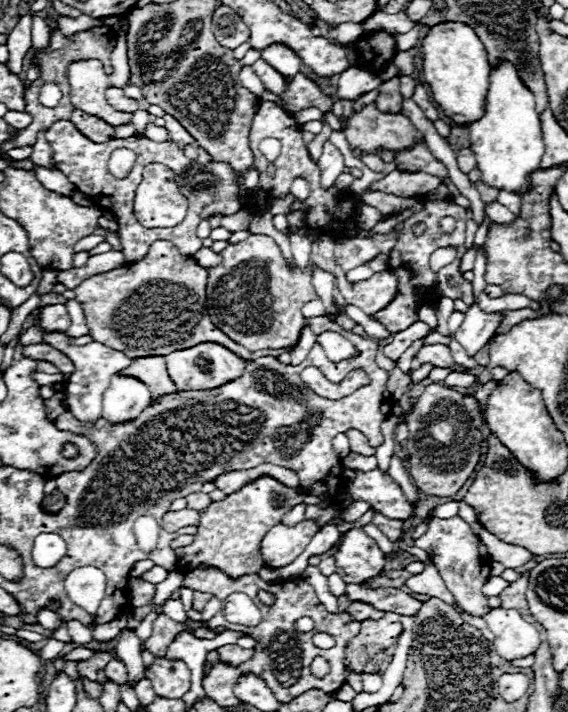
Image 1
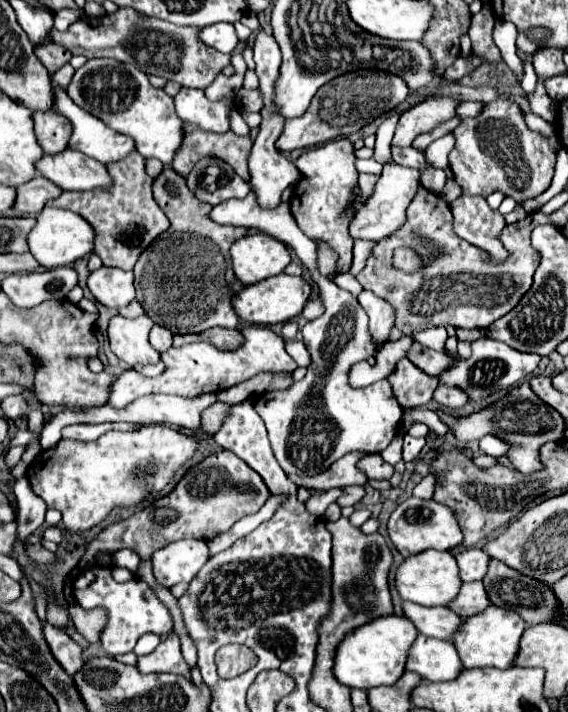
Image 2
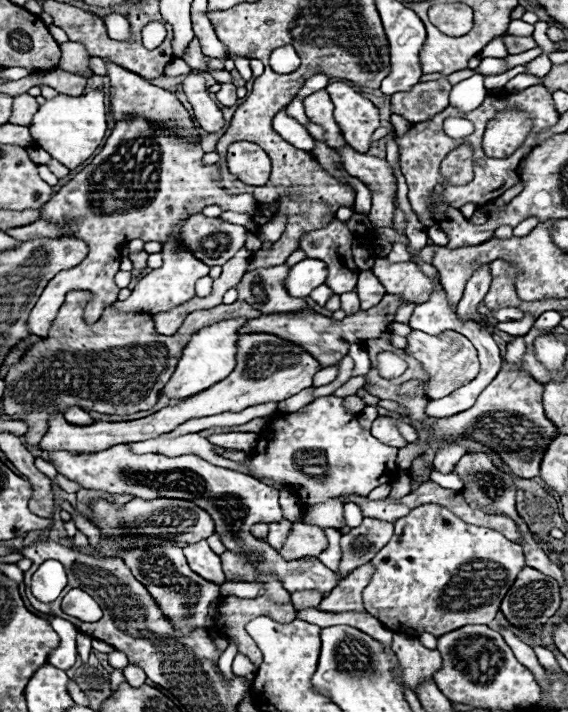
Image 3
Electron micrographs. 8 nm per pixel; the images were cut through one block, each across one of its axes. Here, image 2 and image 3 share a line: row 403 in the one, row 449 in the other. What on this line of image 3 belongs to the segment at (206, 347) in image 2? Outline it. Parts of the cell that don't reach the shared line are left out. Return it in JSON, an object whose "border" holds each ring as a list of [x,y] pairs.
{"border":[[[116,444],[104,452],[96,454],[70,454],[70,452],[54,452],[50,454],[52,462],[58,466],[58,472],[68,480],[80,482],[84,488],[102,490],[108,494],[128,494],[142,500],[152,500],[156,496],[182,498],[204,508],[216,522],[216,534],[220,534],[222,542],[232,552],[246,552],[246,560],[258,562],[254,568],[258,572],[276,574],[288,592],[298,590],[318,590],[328,594],[336,588],[338,580],[332,570],[328,570],[318,558],[300,558],[286,562],[272,546],[262,544],[250,534],[250,526],[256,522],[280,522],[284,520],[282,508],[278,504],[278,490],[258,482],[256,478],[214,466],[202,460],[196,454],[182,456],[162,456],[162,454],[134,454],[128,444]]]}

